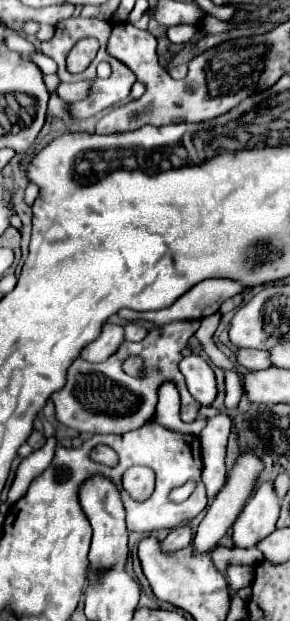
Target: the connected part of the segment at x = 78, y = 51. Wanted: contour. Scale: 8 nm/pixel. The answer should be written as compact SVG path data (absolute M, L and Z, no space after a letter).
M95 39L79 41L67 57L67 71L71 71L71 73L85 71L89 67L89 63L95 59L95 53L97 53L97 41Z

